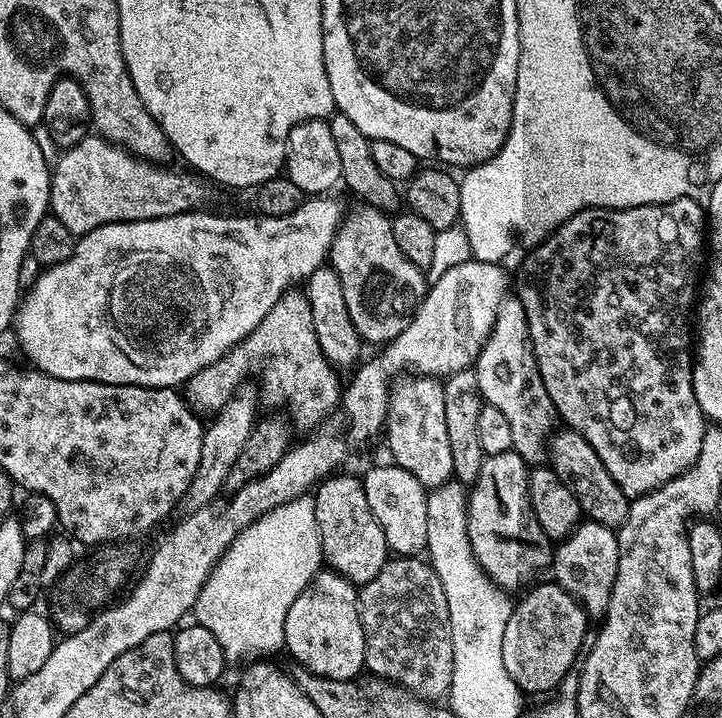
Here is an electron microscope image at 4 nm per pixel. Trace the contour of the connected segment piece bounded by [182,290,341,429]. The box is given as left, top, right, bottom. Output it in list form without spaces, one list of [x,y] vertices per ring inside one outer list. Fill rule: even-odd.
[[[291,291],[281,292],[280,297],[272,303],[272,309],[261,315],[256,329],[249,332],[240,343],[231,345],[225,356],[218,357],[205,368],[197,367],[187,377],[182,395],[193,412],[217,414],[222,411],[235,394],[236,380],[240,380],[240,376],[251,377],[255,372],[260,372],[261,376],[258,382],[259,399],[272,408],[288,404],[292,411],[291,423],[297,429],[314,427],[337,406],[341,373],[324,356],[319,346],[314,314],[307,295],[303,291]]]

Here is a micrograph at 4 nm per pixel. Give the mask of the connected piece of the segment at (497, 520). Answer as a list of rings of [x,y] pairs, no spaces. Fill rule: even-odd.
[[[515,450],[498,452],[493,456],[485,455],[482,472],[487,481],[493,484],[495,493],[498,494],[498,499],[505,509],[501,516],[486,512],[471,513],[468,533],[475,554],[482,554],[482,546],[490,548],[492,534],[499,534],[501,538],[509,540],[530,540],[532,546],[541,548],[546,537],[536,520],[536,515],[532,512],[532,501],[528,499],[529,461],[521,458]]]

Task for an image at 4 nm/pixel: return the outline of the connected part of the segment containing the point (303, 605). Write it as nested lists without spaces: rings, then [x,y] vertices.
[[[321,570],[316,573],[315,580],[298,598],[294,598],[294,606],[290,606],[290,614],[286,614],[286,634],[284,648],[296,659],[299,667],[306,668],[316,676],[327,680],[352,682],[365,671],[365,637],[364,623],[360,618],[357,597],[352,597],[353,585],[333,570]]]

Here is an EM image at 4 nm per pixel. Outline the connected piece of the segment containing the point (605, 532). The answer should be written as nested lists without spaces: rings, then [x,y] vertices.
[[[589,519],[581,523],[576,531],[559,545],[559,548],[556,568],[560,571],[560,577],[558,577],[560,587],[571,594],[573,601],[587,615],[589,612],[592,616],[603,617],[610,606],[616,576],[620,570],[622,549],[617,533],[597,520]]]

